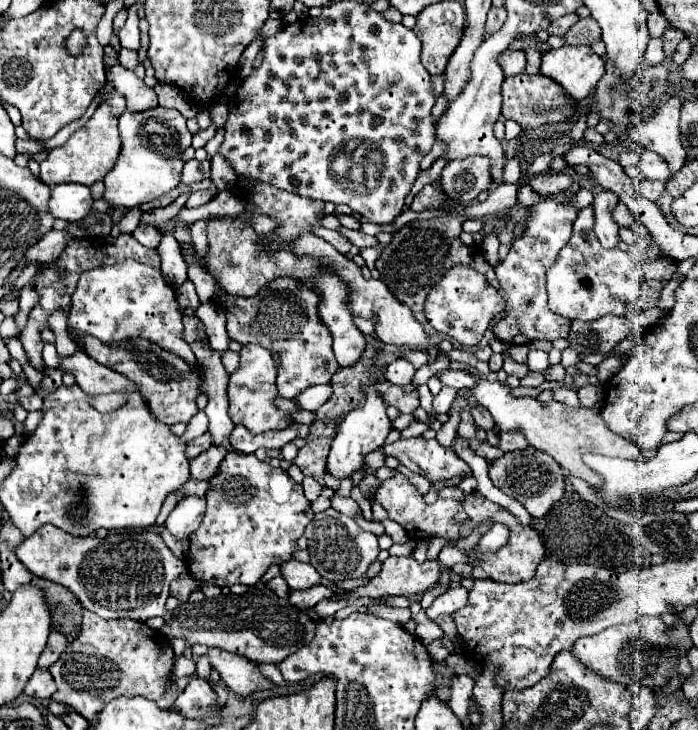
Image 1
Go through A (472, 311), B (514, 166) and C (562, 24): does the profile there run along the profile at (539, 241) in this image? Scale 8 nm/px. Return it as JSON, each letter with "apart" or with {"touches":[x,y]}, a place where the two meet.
{"A":{"touches":[504,301]},"B":"apart","C":"apart"}

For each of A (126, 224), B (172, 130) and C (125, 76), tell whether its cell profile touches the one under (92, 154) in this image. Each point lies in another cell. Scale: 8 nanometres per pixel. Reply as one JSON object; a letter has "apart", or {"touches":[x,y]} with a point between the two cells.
{"A":"apart","B":{"touches":[120,144]},"C":{"touches":[123,97]}}

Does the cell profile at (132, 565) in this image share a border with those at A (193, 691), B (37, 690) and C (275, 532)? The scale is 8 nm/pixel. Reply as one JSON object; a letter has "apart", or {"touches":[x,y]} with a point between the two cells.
{"A":"apart","B":"apart","C":{"touches":[186,566]}}

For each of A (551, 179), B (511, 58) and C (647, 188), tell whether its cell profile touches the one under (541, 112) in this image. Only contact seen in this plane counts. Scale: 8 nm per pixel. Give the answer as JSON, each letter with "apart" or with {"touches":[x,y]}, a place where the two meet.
{"A":"apart","B":{"touches":[516,74]},"C":"apart"}

